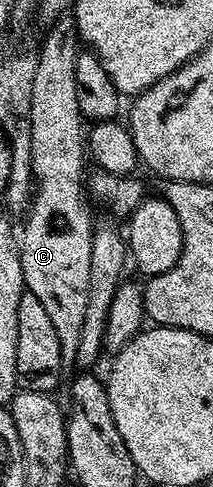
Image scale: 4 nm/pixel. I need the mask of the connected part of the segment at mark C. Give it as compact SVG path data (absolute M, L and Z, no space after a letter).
M60 16L46 27L47 35L43 38L43 47L37 50L35 60L35 71L33 72L33 92L31 93L31 172L33 175L33 197L29 203L29 209L26 211L27 223L24 224L23 230L18 235L19 255L21 256L21 272L23 273L23 285L26 293L37 296L41 300L41 305L49 316L54 330L57 331L57 340L61 340L64 359L71 360L75 357L77 340L81 337L81 323L85 321L85 304L89 300L89 272L91 271L91 245L93 244L93 221L91 222L91 210L87 207L89 203L89 194L85 189L85 174L83 178L83 158L85 162L85 119L81 108L77 104L77 56L81 49L81 39L79 29L75 27L74 17Z

